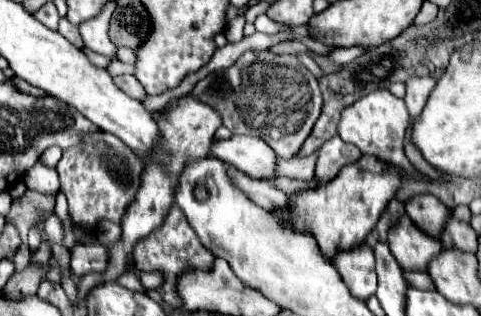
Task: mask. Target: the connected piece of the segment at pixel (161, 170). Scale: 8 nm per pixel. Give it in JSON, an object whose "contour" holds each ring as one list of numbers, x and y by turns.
{"contour":[[191,95,191,97,171,99,169,107,157,119,157,125,159,125,159,131,161,131,161,147,157,149,155,159,159,163,145,165,145,171,141,175,141,189,137,193,137,199,135,199,133,205,129,205,129,209,127,209,127,213,123,217,123,223,121,223,123,237,121,237,121,241,109,245,109,251,111,251,109,267,107,267,105,273,91,273,91,275,81,277,79,299,83,299,95,285,107,283,107,281,117,281,117,277,127,271,127,255,133,253,133,247,143,237,147,237,151,231,155,231,157,225,161,227,161,223,165,221,169,205,173,205,173,191,175,191,177,175,181,173,181,169,189,161,199,161,201,157,209,155,209,147,211,147,213,135,221,127,221,117,211,105,205,105,201,99]]}

